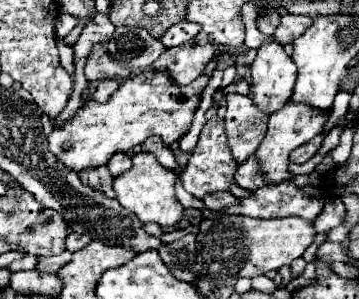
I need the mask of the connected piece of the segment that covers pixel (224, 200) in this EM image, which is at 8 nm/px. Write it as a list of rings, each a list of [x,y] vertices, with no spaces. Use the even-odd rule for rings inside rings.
[[[214,192],[214,194],[206,194],[202,198],[202,202],[204,202],[206,210],[220,212],[220,210],[224,210],[228,206],[238,206],[240,198],[236,198],[232,192]]]

